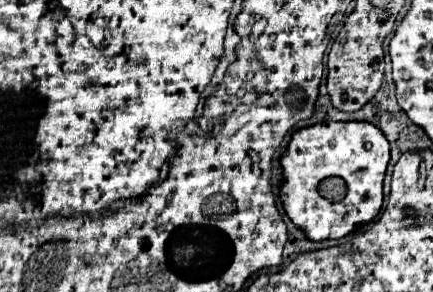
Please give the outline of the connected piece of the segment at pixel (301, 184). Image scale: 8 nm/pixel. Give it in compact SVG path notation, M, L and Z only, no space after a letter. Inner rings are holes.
M327 120L297 130L281 156L283 208L309 240L343 238L379 214L387 164L389 142L383 132L369 122ZM325 182L327 186L321 190Z

